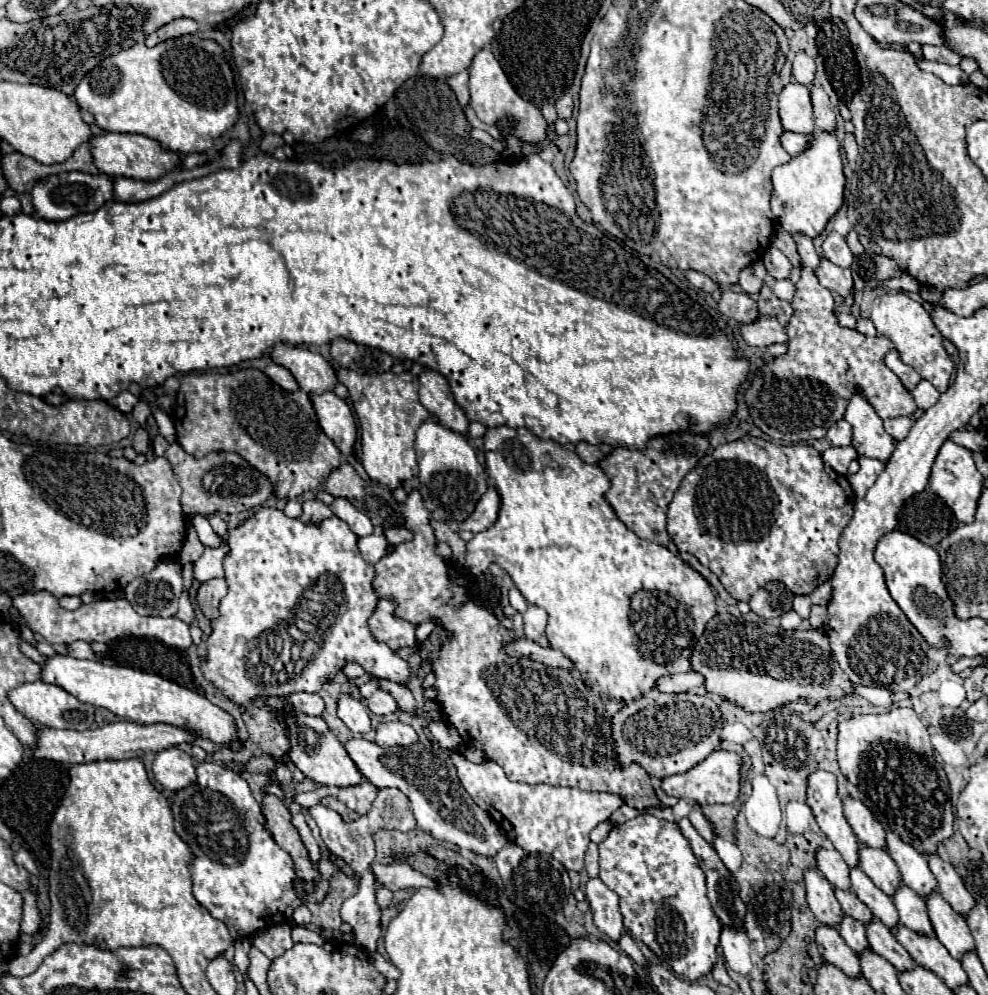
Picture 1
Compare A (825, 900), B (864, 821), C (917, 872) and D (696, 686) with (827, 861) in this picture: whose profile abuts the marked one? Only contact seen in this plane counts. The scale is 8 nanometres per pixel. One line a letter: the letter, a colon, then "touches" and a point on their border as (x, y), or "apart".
A: touches (824, 877)
B: apart
C: apart
D: apart

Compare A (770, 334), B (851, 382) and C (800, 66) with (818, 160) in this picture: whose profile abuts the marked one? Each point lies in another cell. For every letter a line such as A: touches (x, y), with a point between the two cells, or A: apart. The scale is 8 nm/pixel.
A: apart
B: touches (803, 234)
C: apart

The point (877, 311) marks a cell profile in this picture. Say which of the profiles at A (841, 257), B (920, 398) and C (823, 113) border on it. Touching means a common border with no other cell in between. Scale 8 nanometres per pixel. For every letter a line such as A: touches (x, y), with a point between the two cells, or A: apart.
A: apart
B: touches (932, 384)
C: apart

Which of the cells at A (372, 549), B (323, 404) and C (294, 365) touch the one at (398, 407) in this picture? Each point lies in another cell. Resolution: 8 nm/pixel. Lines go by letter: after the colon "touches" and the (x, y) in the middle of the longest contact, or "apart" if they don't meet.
A: apart
B: touches (353, 413)
C: touches (336, 375)

